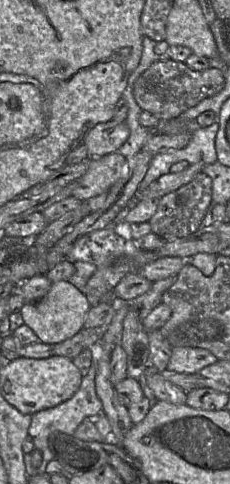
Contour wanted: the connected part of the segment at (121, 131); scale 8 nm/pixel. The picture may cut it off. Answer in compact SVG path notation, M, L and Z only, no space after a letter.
M111 119L93 126L85 135L83 144L90 158L102 157L117 152L128 139L129 132L125 121L117 123Z

